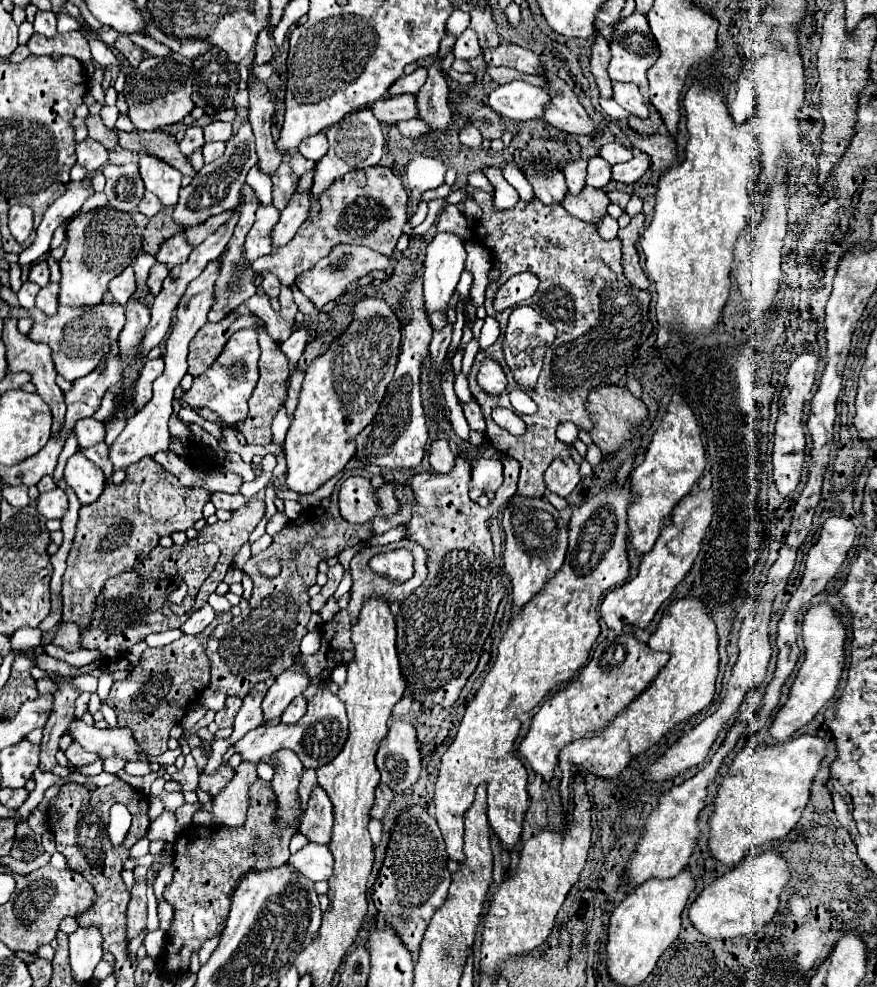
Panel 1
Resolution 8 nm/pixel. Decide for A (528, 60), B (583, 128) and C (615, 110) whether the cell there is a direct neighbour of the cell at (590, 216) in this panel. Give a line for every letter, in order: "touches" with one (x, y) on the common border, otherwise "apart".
A: apart
B: apart
C: apart

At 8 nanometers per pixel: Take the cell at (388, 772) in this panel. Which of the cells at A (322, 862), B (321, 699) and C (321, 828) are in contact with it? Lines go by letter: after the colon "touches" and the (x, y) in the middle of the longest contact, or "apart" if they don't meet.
A: apart
B: apart
C: apart

